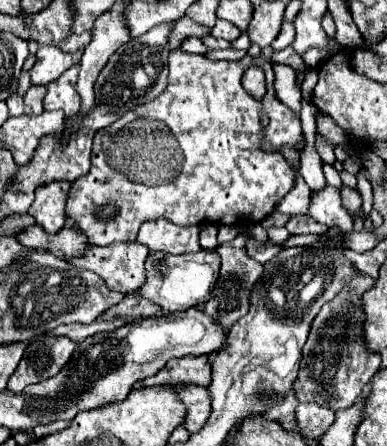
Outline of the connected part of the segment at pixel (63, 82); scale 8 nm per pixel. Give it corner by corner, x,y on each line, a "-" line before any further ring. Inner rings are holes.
73,64
69,72
63,72
55,82
47,86
47,94
43,98
43,108
45,110
63,110
65,120
77,114
77,108
81,104
81,98
77,96
75,84
77,84
77,74
79,74
79,64

